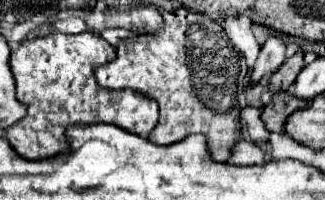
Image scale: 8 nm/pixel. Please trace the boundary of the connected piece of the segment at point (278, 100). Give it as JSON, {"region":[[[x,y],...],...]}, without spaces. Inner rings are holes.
{"region":[[[279,92],[271,98],[271,104],[267,104],[261,112],[261,120],[269,132],[285,132],[285,122],[295,110],[307,108],[307,100],[299,100],[287,92]]]}

